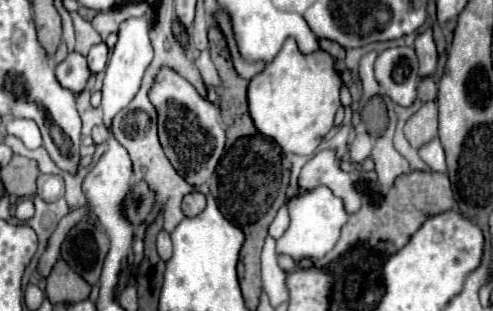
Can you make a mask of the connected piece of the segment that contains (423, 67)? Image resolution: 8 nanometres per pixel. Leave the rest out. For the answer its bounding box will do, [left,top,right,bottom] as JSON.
[414,29,438,77]

